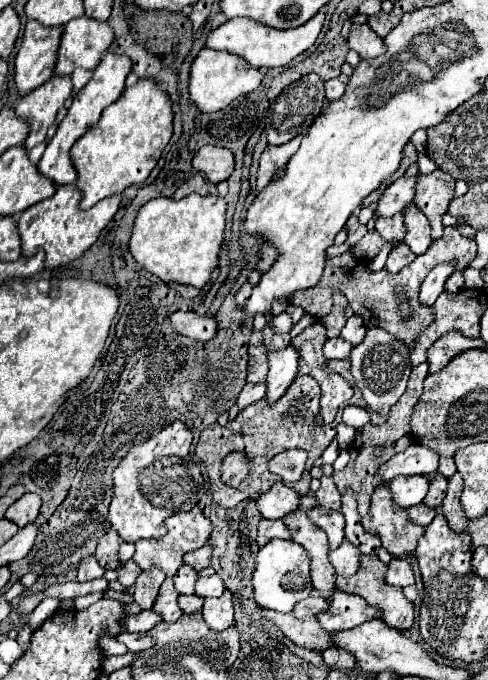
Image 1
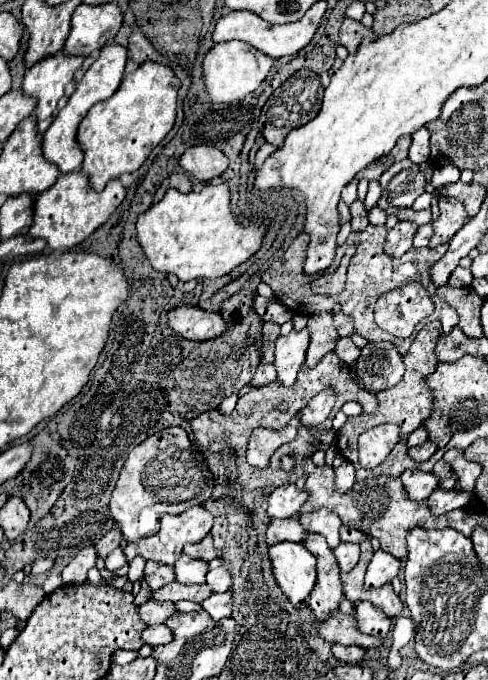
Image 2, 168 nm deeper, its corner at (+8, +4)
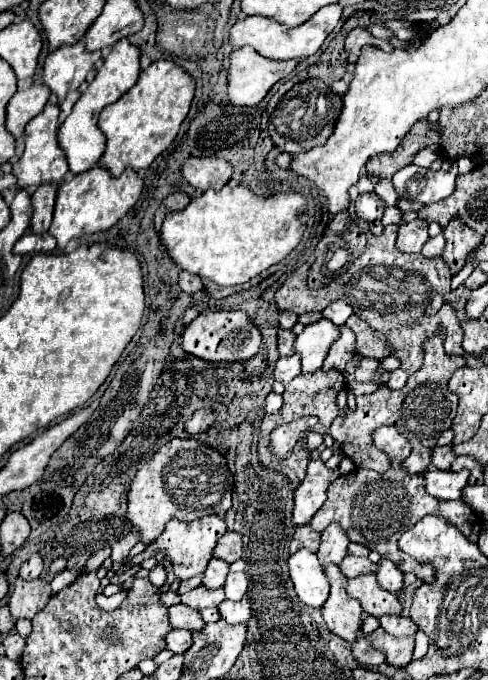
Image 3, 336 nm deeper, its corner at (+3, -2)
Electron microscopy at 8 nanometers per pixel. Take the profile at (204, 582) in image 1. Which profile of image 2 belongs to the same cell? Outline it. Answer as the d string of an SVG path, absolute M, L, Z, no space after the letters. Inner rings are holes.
M220 566L216 570L210 570L206 574L206 584L210 586L212 592L226 592L228 586L230 586L230 582L232 582L230 580L230 572L224 566Z

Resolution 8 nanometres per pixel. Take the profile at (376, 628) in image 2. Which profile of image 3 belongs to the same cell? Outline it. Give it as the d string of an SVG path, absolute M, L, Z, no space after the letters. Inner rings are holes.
M387 614L387 616L381 616L379 622L385 632L395 634L395 636L415 636L415 632L417 632L417 624L405 616Z

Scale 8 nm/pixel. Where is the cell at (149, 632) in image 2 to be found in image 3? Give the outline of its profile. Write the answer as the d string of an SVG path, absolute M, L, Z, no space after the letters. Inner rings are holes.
M171 630L171 634L167 634L165 640L167 640L167 650L171 650L173 654L185 654L193 644L191 630Z

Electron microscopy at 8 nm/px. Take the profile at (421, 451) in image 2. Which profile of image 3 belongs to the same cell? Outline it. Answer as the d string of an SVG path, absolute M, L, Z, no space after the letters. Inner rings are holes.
M439 446L439 448L433 450L431 464L433 464L435 468L439 468L439 470L449 470L455 458L457 458L457 456L455 456L455 452L453 452L451 446Z

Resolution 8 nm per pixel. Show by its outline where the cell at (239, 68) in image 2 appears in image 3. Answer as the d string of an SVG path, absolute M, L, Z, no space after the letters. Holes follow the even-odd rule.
M251 46L235 50L231 54L229 66L229 100L235 106L259 104L273 88L273 84L289 76L297 64L297 60L269 60Z

